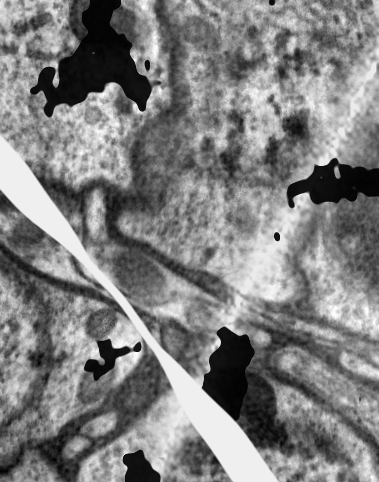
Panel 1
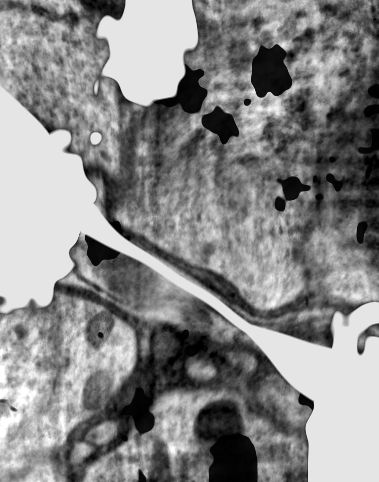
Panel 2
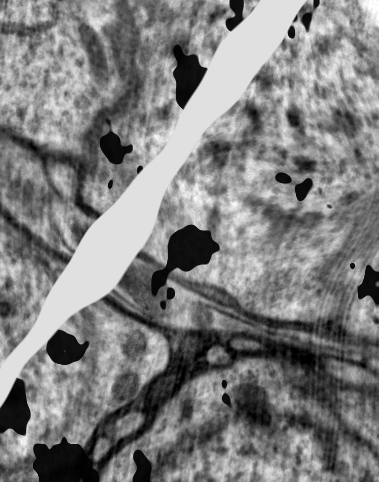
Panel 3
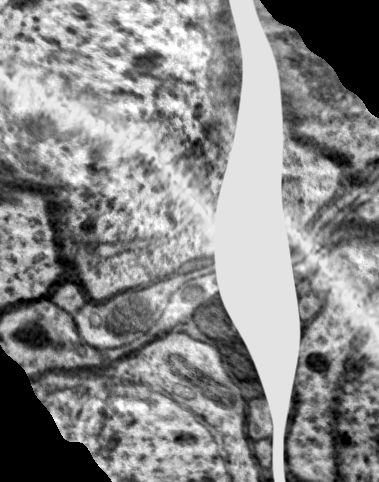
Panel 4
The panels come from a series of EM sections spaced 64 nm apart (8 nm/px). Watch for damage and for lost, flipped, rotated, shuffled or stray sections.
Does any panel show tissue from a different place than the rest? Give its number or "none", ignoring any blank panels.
none

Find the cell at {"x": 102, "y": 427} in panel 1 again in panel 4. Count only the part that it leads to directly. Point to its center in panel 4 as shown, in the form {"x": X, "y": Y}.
{"x": 262, "y": 415}

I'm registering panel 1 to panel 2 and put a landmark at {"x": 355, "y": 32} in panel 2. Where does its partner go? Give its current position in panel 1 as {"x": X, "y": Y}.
{"x": 341, "y": 59}

